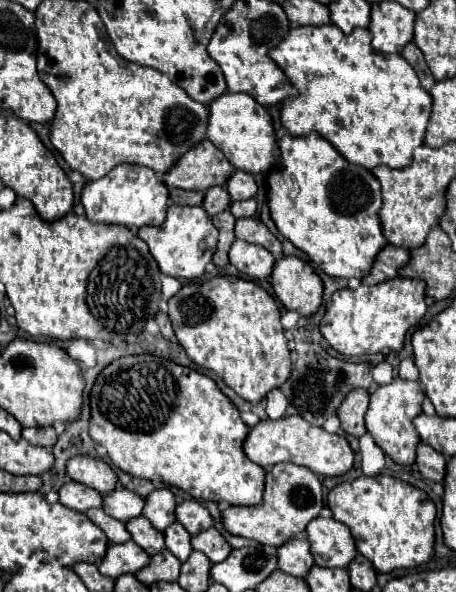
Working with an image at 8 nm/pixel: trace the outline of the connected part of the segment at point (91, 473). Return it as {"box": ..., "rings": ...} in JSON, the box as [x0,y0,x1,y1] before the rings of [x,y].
{"box":[67,455,117,495],"rings":[[[89,455],[71,457],[67,461],[67,477],[99,491],[101,495],[111,493],[117,483],[113,469],[105,461],[89,457]]]}

